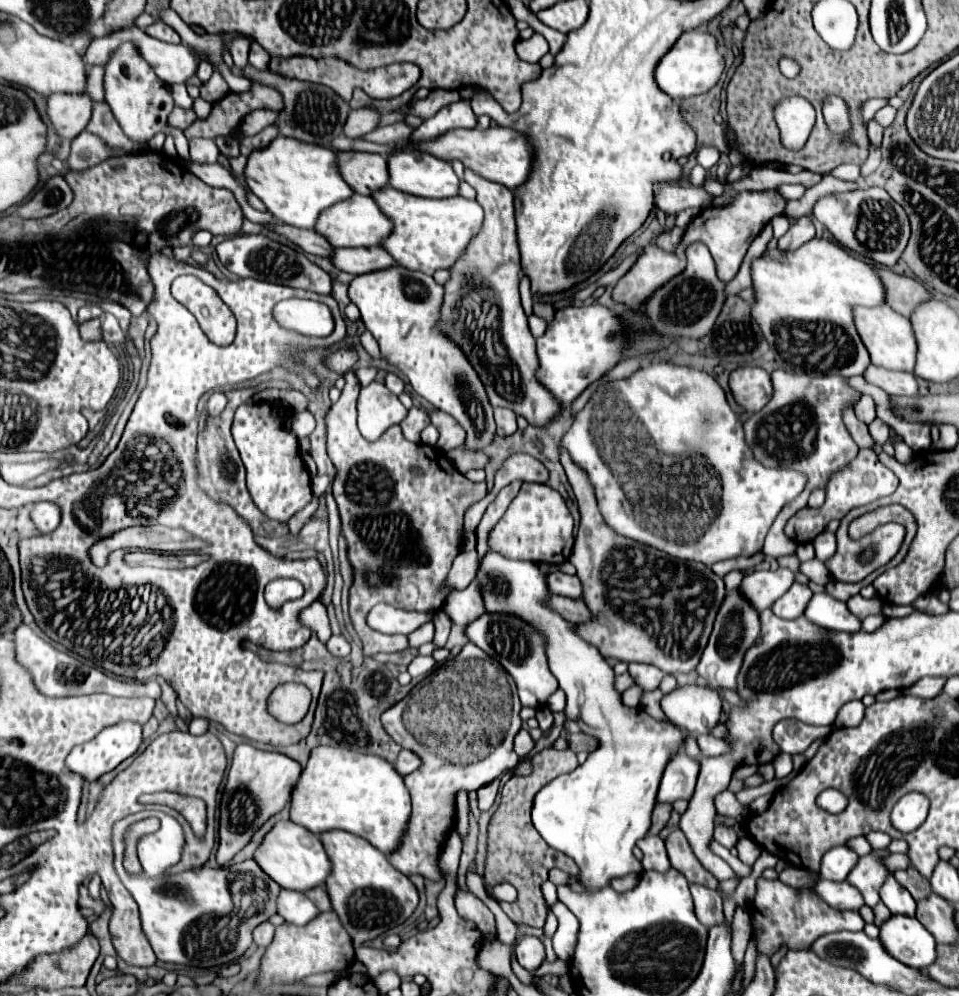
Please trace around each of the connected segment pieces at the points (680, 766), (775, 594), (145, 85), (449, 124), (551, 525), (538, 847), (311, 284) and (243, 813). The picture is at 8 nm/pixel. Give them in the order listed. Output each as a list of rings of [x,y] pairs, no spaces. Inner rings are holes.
[[[684,752],[676,754],[670,764],[666,766],[666,772],[660,782],[658,790],[658,802],[674,804],[676,800],[690,800],[696,786],[700,764],[690,760]]]
[[[778,568],[776,572],[772,570],[754,570],[752,574],[746,574],[740,592],[746,596],[746,600],[752,600],[754,608],[758,612],[770,608],[790,586],[794,584],[794,574],[788,568]]]
[[[122,44],[112,58],[106,64],[106,76],[104,76],[104,88],[106,88],[106,102],[110,104],[118,124],[130,136],[134,142],[150,142],[158,132],[162,132],[168,126],[168,114],[174,108],[170,86],[154,74],[150,64],[138,54],[138,50],[132,44]]]
[[[458,100],[458,102],[438,110],[436,116],[428,118],[422,126],[418,126],[414,130],[414,134],[410,136],[410,142],[432,140],[454,128],[476,128],[476,114],[472,112],[468,100]]]
[[[524,482],[518,496],[508,506],[506,514],[488,534],[488,550],[502,552],[510,560],[528,560],[534,564],[564,564],[574,546],[574,518],[560,496],[548,484],[530,484]]]
[[[544,748],[532,758],[534,770],[526,778],[510,778],[504,788],[502,788],[502,802],[498,810],[494,812],[488,828],[488,858],[486,858],[486,874],[484,882],[488,886],[500,884],[500,882],[516,882],[518,898],[516,902],[500,902],[502,910],[512,918],[514,924],[542,924],[544,926],[544,898],[540,892],[542,882],[548,880],[548,870],[550,868],[560,868],[564,872],[570,872],[578,876],[578,866],[574,864],[572,858],[566,854],[550,848],[542,836],[536,832],[530,820],[530,810],[536,792],[546,786],[550,780],[564,772],[572,772],[578,766],[578,758],[572,750],[554,750],[554,748]]]
[[[238,234],[230,236],[224,242],[216,246],[216,254],[220,262],[236,276],[240,278],[254,278],[254,280],[264,280],[264,282],[274,282],[290,288],[302,288],[302,290],[312,290],[318,294],[328,294],[332,290],[332,278],[312,264],[304,254],[298,254],[290,246],[284,246],[280,242],[270,240],[268,236],[262,234]]]
[[[250,744],[236,746],[220,804],[220,846],[216,854],[220,866],[224,866],[236,852],[240,852],[250,842],[252,834],[270,816],[280,812],[290,802],[290,794],[296,780],[300,778],[300,772],[300,764],[284,754],[258,750]],[[236,790],[246,790],[248,796],[236,796]]]

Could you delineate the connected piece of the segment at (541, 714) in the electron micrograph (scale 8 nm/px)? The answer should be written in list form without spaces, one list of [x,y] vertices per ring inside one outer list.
[[[541,706],[540,708],[538,708],[536,710],[535,717],[542,731],[548,730],[553,725],[554,722],[553,713],[547,706]]]

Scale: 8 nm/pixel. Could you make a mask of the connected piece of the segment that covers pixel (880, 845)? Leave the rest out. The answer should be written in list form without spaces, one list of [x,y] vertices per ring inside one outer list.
[[[872,831],[866,835],[866,838],[873,850],[886,849],[892,841],[889,835],[880,831]]]

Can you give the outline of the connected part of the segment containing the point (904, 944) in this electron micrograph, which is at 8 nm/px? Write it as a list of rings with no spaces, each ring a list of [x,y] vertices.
[[[890,916],[880,926],[878,938],[886,952],[910,968],[922,970],[936,960],[936,942],[916,918]]]

